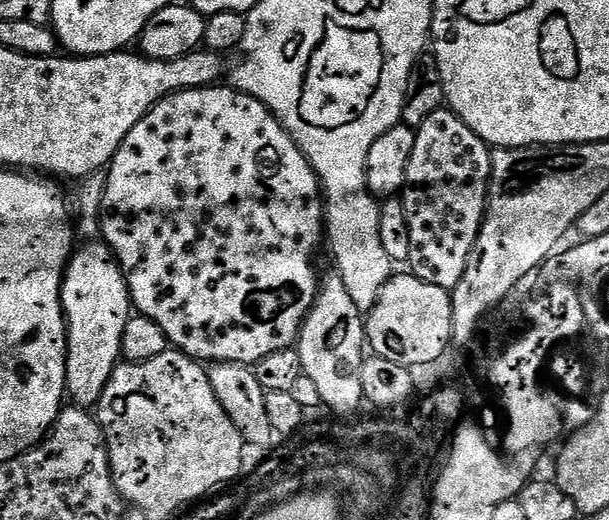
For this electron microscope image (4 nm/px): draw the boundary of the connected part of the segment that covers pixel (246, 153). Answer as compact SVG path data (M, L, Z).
M233 86L209 88L183 88L166 96L124 138L120 150L116 150L106 172L106 189L102 199L100 217L101 239L109 244L126 275L130 303L137 315L147 316L160 326L167 341L177 351L199 362L214 364L256 365L276 350L293 348L310 307L318 299L320 275L314 269L314 255L324 244L324 197L318 175L308 158L298 149L296 142L284 130L284 126L256 98L238 91Z

